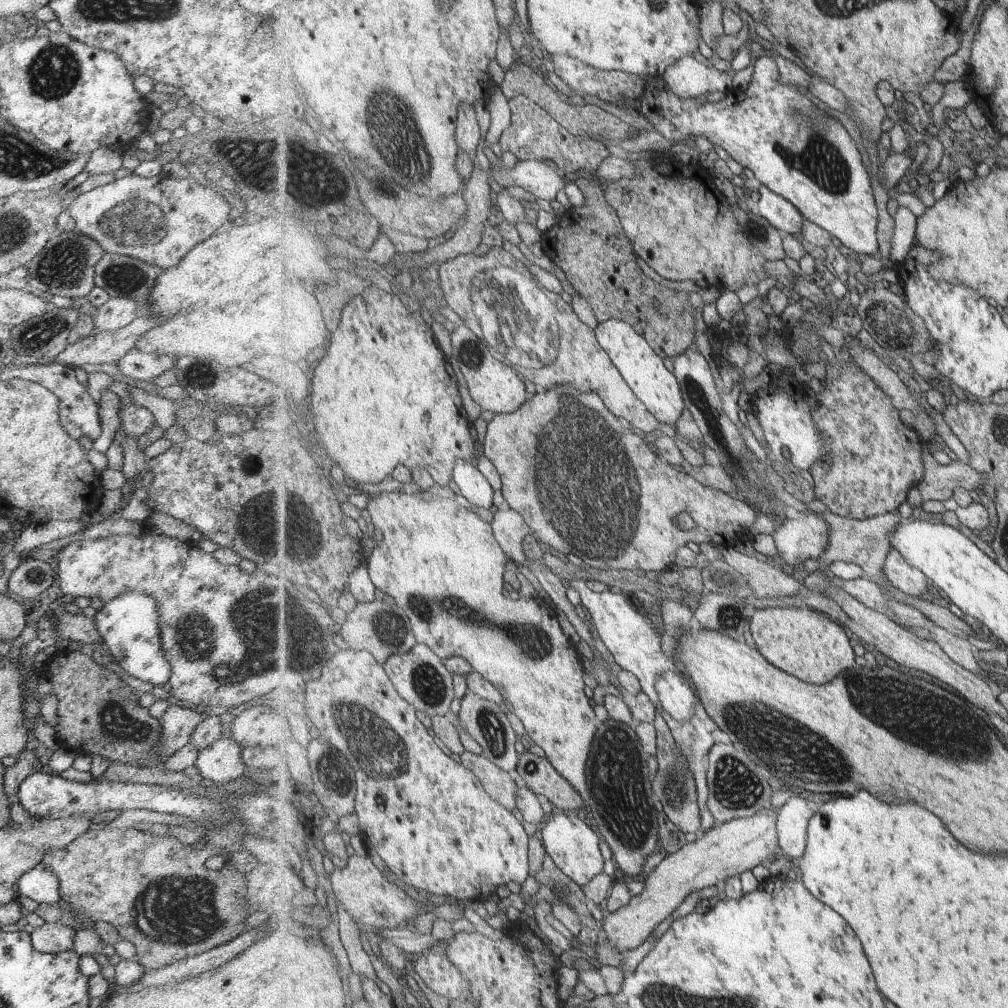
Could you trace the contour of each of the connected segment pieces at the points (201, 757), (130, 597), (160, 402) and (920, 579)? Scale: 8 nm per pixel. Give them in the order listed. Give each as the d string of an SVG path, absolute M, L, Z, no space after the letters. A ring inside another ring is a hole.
M219 738L198 752L194 766L199 775L219 786L244 773L246 751L231 738Z
M128 591L103 603L93 616L99 636L111 652L114 666L139 685L163 686L169 678L168 662L163 658L158 629L158 608L154 600L140 591Z
M137 387L128 388L128 395L135 405L149 410L153 415L155 424L164 431L174 424L174 412L181 404L173 398L162 398Z
M891 549L885 559L886 578L893 586L907 596L922 600L935 600L930 588L932 583L928 576L918 568L911 566L897 549ZM927 596L931 596L931 598L927 598Z

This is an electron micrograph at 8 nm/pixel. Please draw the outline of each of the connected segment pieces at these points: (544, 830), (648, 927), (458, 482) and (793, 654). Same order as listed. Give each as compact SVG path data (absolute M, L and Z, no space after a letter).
M554 810L547 815L547 820L538 833L547 854L582 887L587 886L596 876L603 872L603 854L599 848L599 836L595 830L583 821L583 817L576 813Z
M768 805L750 817L736 818L728 823L715 824L692 843L687 843L676 853L667 854L645 878L644 889L635 895L631 902L617 912L605 913L603 930L608 943L619 951L631 950L641 946L653 930L667 920L681 902L698 890L707 886L720 886L729 878L735 878L745 870L755 866L767 866L777 852L781 852L778 837L778 816L780 812Z
M457 461L454 470L455 490L462 494L469 504L481 508L493 506L494 488L479 467L467 461Z
M793 607L757 609L750 621L750 632L755 646L771 664L809 684L829 684L839 674L855 666L855 650L849 642L845 628L839 626L839 623L829 615L815 609Z

